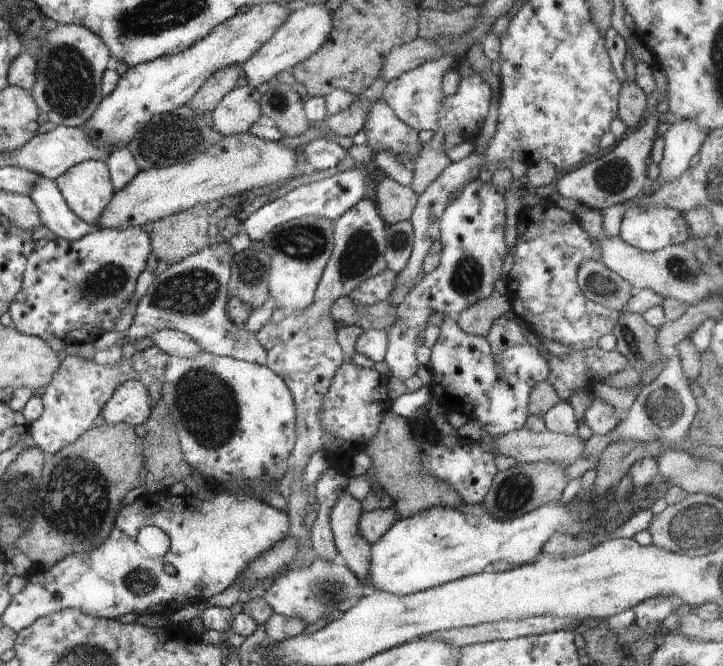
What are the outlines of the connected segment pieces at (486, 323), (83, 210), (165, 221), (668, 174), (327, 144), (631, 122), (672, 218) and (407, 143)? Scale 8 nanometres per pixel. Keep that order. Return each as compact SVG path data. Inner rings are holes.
M500 288L484 300L478 300L455 317L456 324L465 332L485 337L498 316L511 315L511 304Z
M86 160L71 166L55 182L66 204L84 222L96 223L116 191L109 168L102 160Z
M194 205L153 222L150 240L157 260L172 265L209 246L209 215L205 206Z
M694 120L663 125L660 134L664 138L664 154L659 164L659 177L664 182L672 182L688 170L687 162L699 153L707 134L700 130Z
M328 138L315 139L305 146L306 160L312 171L327 170L338 166L346 158L345 146Z
M627 80L621 84L616 117L620 118L628 131L634 130L642 122L642 116L647 110L646 93L632 80Z
M653 206L648 210L627 208L620 226L620 238L646 252L683 244L691 236L683 213Z
M382 97L368 104L363 129L367 138L365 144L371 148L373 156L388 151L401 166L406 166L408 161L414 164L420 148L424 146L418 138L418 131L404 124ZM401 154L405 157L400 158Z

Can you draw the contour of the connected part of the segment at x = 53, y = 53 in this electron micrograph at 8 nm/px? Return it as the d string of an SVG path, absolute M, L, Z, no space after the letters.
M53 23L48 30L42 46L35 50L38 70L32 98L51 124L82 127L103 99L100 82L111 54L104 41L85 26Z

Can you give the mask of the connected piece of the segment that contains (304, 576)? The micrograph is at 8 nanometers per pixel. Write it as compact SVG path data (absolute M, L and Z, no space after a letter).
M340 555L334 556L332 560L324 560L316 556L314 562L306 568L294 568L276 577L264 592L263 599L275 614L301 618L310 624L328 618L328 622L331 623L356 606L362 597L374 591L373 587L364 586L358 580Z

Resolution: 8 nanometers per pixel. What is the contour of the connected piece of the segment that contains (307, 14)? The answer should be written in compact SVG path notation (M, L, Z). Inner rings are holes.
M326 5L304 6L295 10L288 16L288 20L276 30L267 43L264 43L244 64L241 64L245 78L250 88L256 89L263 82L268 82L272 76L284 71L292 71L296 64L304 62L306 58L314 56L320 48L328 33L332 30L333 13L326 8Z

